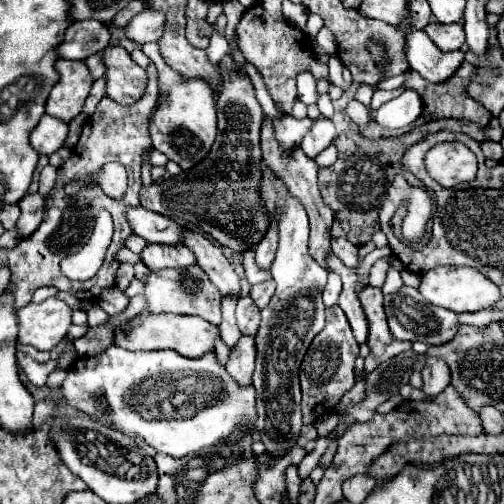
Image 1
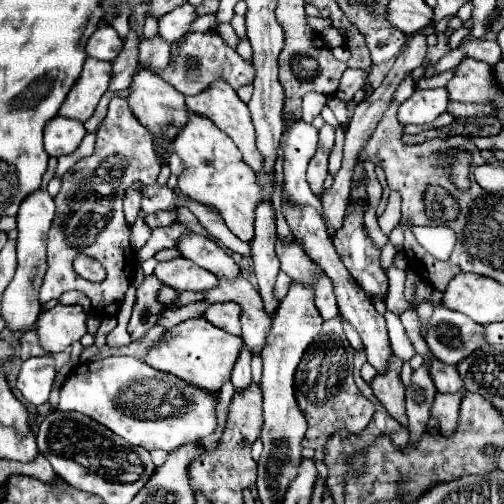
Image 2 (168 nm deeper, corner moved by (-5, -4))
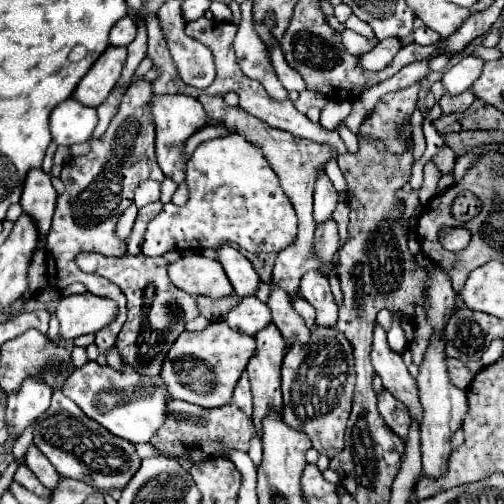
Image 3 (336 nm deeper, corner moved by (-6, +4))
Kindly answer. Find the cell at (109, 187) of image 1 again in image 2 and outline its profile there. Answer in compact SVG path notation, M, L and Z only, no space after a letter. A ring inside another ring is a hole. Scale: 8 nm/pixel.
M133 186L124 194L124 214L129 226L133 226L135 218L137 218L137 212L140 211L141 198L143 198L143 196L143 193L140 193L140 191L133 188Z

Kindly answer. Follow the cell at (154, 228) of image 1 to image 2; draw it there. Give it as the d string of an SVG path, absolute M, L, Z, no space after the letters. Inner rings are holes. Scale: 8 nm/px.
M187 234L179 242L179 252L183 252L185 258L193 260L201 268L213 272L217 278L235 280L241 274L241 268L235 264L235 260L211 238L199 234Z

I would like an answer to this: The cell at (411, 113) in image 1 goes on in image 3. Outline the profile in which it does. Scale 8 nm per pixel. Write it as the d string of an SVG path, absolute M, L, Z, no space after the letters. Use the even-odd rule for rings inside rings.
M466 56L460 62L456 62L442 78L444 94L456 96L456 94L468 90L470 84L480 76L482 64L484 64L484 60L478 60L478 58L472 58L472 56Z

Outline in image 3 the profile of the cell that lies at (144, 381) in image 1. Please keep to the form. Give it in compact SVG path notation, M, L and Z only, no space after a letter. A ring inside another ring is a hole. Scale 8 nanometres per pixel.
M90 360L66 378L62 392L72 398L82 408L82 412L86 412L86 416L134 444L150 442L168 416L170 394L162 376L144 376L130 368L130 364L122 364L120 370L114 370L108 364Z

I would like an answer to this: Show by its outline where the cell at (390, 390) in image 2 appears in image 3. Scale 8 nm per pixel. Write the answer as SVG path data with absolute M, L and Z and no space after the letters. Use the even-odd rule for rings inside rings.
M382 390L382 394L378 394L378 410L384 422L388 424L388 428L394 430L400 438L406 438L410 422L412 422L412 416L406 404L394 398L388 390Z

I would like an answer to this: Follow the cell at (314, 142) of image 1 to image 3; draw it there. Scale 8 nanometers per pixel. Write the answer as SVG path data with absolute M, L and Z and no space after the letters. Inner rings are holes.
M318 170L318 178L314 184L314 220L316 220L316 224L332 218L336 202L338 202L338 194L336 194L330 178L326 176L324 170Z

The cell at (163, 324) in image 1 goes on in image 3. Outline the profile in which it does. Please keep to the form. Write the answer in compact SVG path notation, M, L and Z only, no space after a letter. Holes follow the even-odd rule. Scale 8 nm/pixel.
M224 320L210 322L200 332L182 332L162 362L162 376L170 388L170 396L204 408L228 404L234 386L248 364L250 352L254 352L254 338L234 332Z

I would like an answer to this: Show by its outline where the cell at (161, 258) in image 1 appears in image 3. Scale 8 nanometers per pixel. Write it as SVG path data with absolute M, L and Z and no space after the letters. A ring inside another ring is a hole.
M184 254L168 264L168 276L176 288L192 296L224 298L232 296L232 284L226 280L222 266L214 258L202 254Z

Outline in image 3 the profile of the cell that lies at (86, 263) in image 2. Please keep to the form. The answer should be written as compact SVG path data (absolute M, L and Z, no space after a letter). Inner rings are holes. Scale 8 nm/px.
M80 252L76 256L76 264L80 266L80 270L98 274L120 286L120 290L128 300L128 320L124 322L116 340L122 360L138 368L138 372L156 376L160 372L162 360L166 358L170 344L184 330L184 324L198 316L196 300L190 294L182 292L180 288L174 288L166 272L168 262L162 258L150 258L144 254L138 256L126 254L122 258L108 258L96 252Z

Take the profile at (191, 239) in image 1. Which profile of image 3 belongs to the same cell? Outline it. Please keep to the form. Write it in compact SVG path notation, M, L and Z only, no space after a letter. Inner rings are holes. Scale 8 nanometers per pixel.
M270 322L260 332L254 334L256 350L248 362L250 386L254 396L254 424L262 432L262 420L270 406L282 408L280 394L280 366L286 352L286 342L280 330Z

